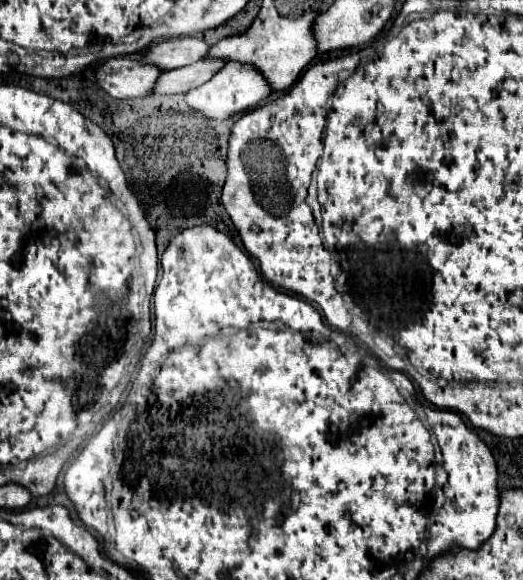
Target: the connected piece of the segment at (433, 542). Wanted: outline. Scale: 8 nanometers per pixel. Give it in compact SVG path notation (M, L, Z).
M426 407L424 413L442 450L444 458L442 468L448 473L448 485L444 485L446 503L438 512L433 525L428 528L424 539L428 557L444 553L448 545L478 549L492 535L496 527L496 513L498 513L496 461L490 449L478 439L478 435L464 423L464 419L458 413L432 407Z

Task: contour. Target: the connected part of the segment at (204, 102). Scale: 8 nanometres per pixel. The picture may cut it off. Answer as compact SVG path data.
M234 61L230 65L224 65L202 87L188 91L186 101L190 107L202 111L208 119L226 119L236 111L256 107L258 103L268 99L270 93L272 93L270 81L266 81L266 77L262 77L262 73L258 73L258 69L254 69L254 65L238 65L238 61Z

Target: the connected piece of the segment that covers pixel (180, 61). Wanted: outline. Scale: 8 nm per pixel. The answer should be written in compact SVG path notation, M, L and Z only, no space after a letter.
M176 37L154 45L144 61L168 71L196 63L198 59L202 59L202 53L206 53L206 49L210 49L210 45L202 37Z

